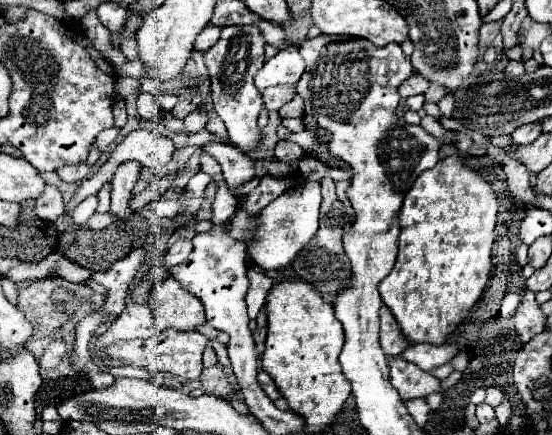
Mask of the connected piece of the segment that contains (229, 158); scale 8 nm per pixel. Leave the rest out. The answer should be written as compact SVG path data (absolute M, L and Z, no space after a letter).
M210 142L202 150L206 150L208 154L212 154L218 160L218 164L222 166L222 172L224 172L226 186L230 190L236 190L238 186L250 182L256 176L256 172L254 172L254 160L248 158L248 156L244 156L232 144Z

